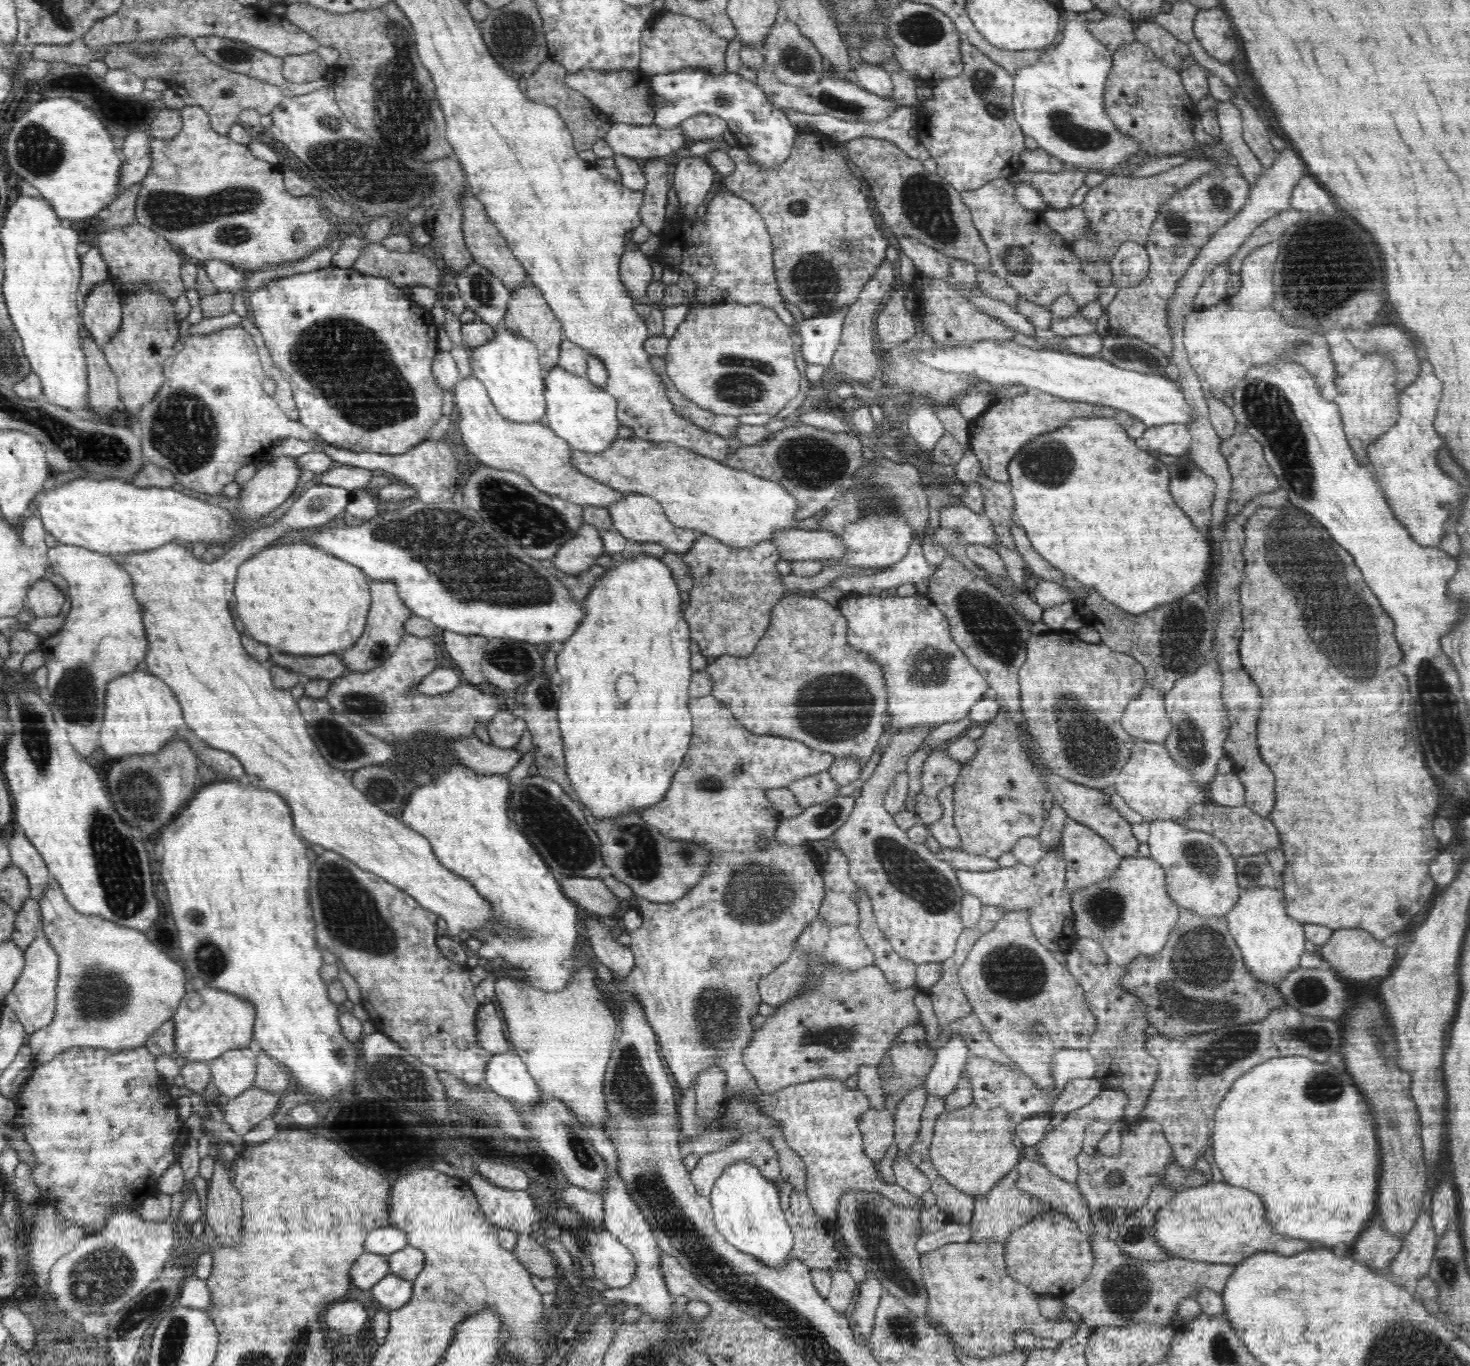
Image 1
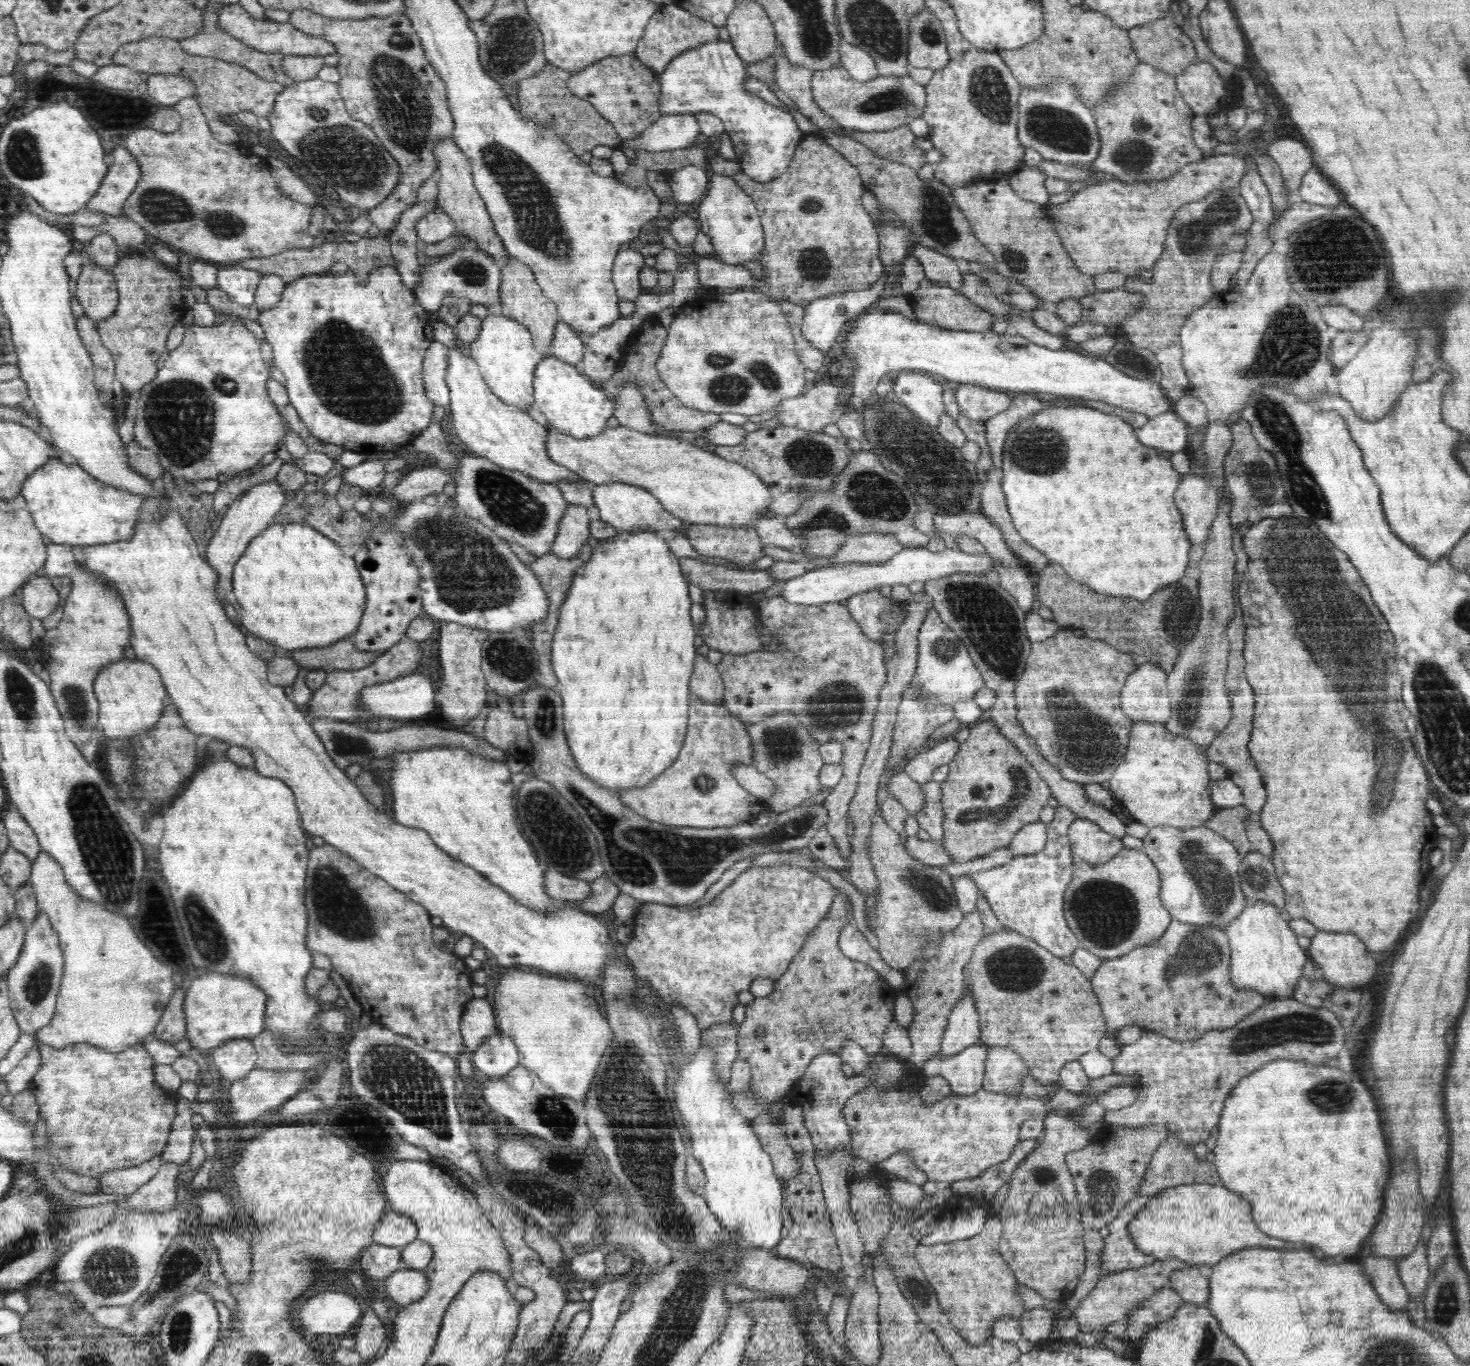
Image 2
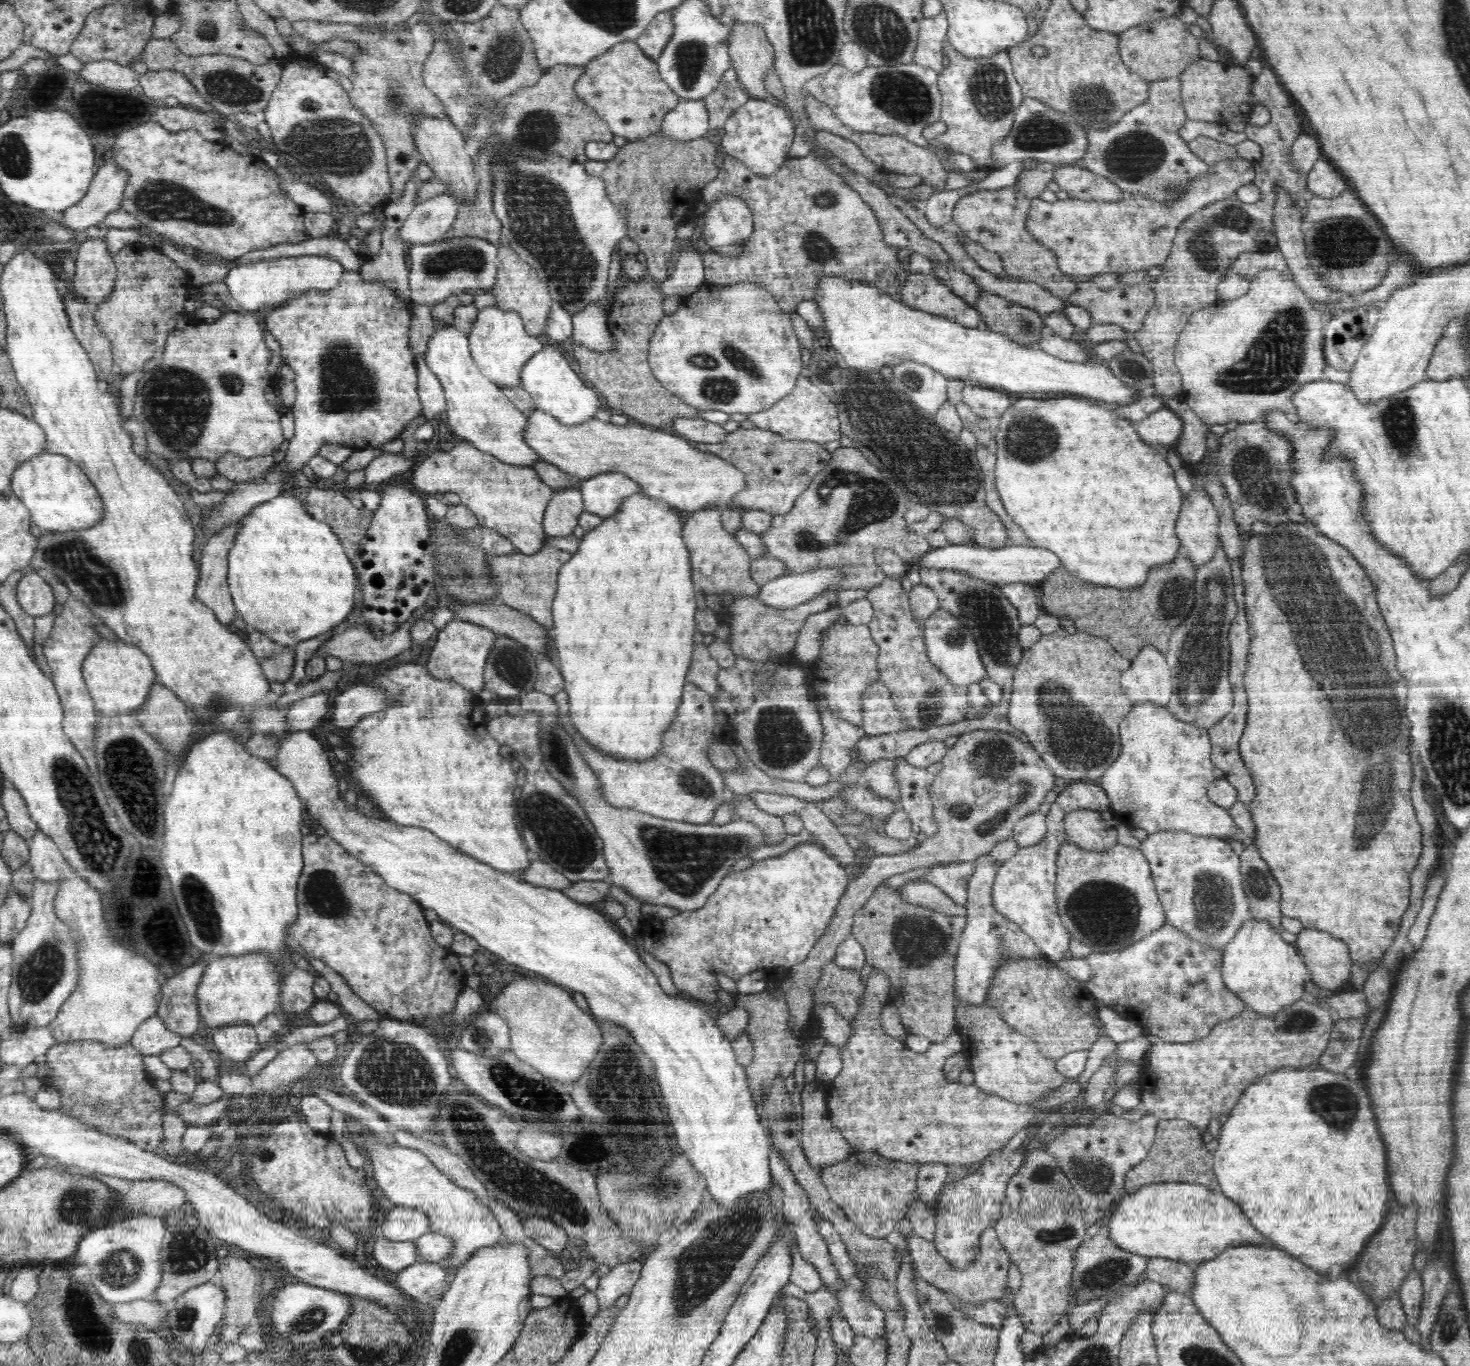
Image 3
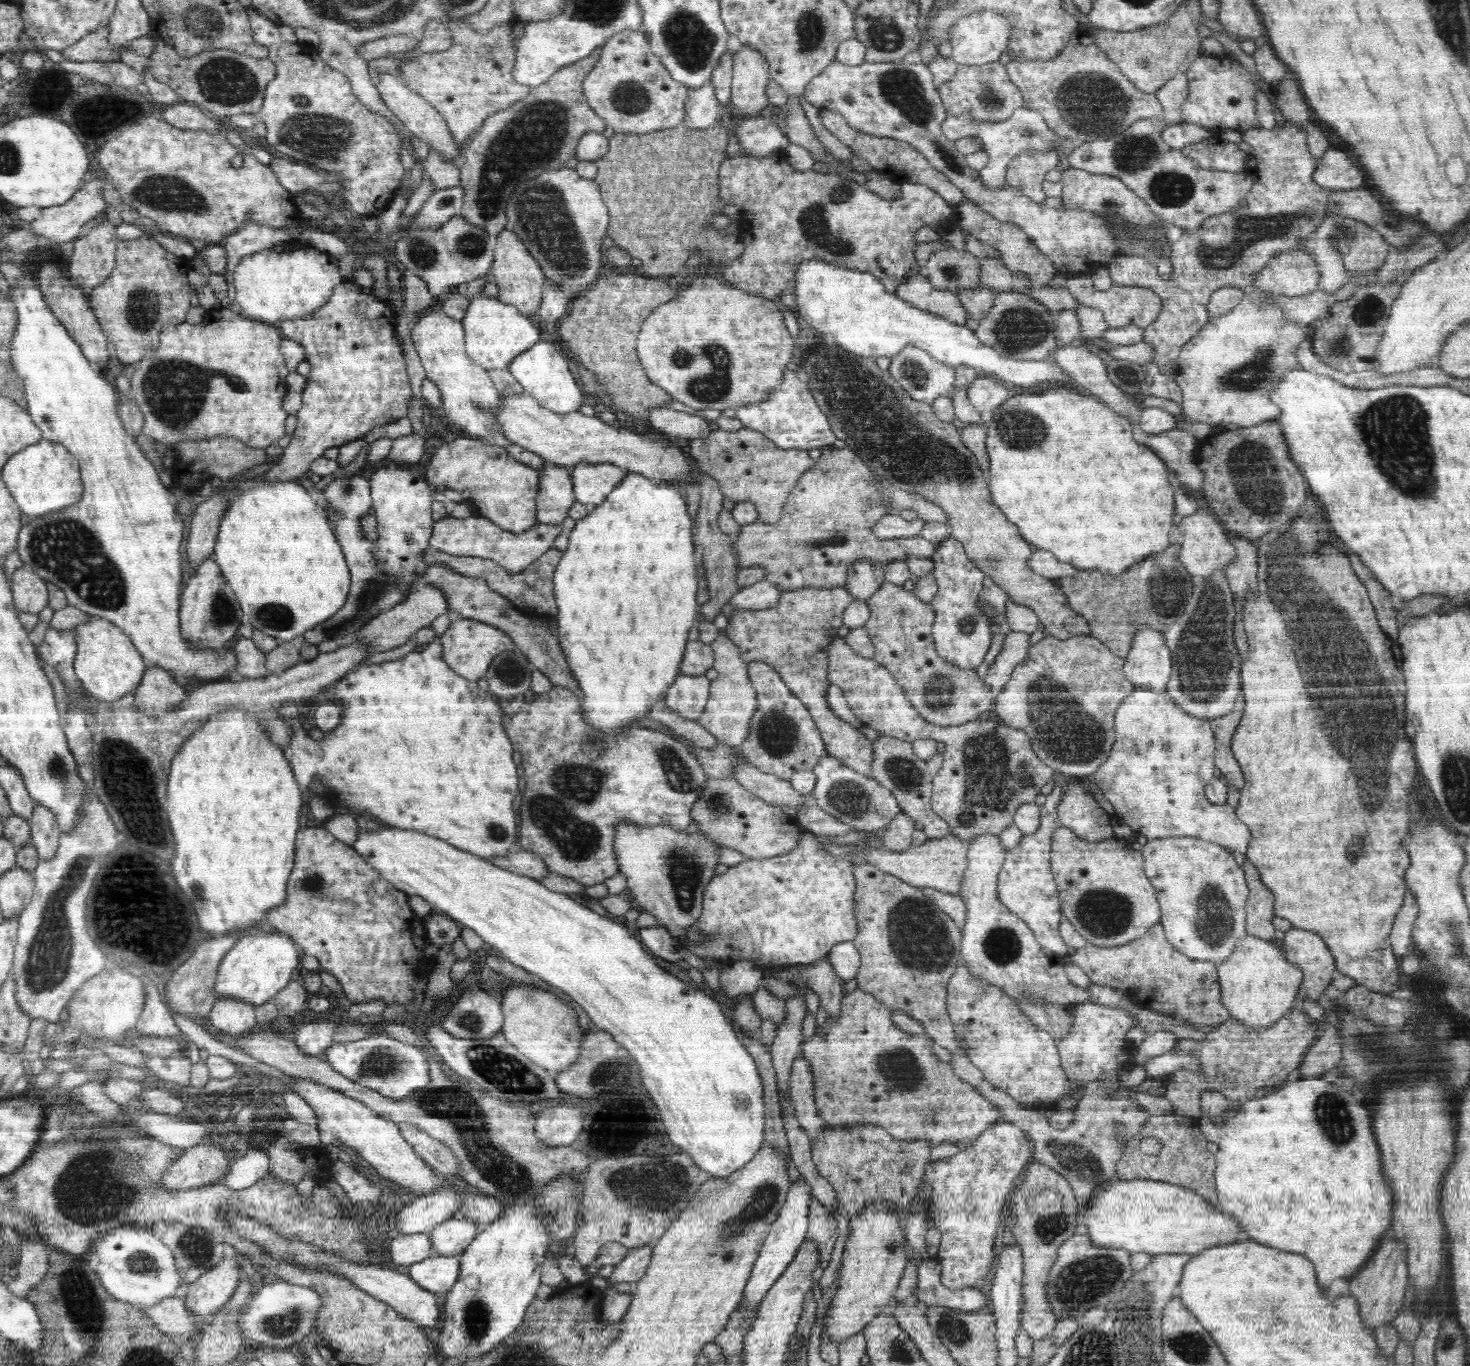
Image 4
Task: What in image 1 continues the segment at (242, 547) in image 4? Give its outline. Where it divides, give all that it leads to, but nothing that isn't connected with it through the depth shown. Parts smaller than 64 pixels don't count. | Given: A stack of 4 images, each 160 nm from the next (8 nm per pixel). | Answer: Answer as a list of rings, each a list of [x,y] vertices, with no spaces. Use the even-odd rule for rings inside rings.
[[[308,541],[264,547],[254,557],[242,562],[237,570],[234,614],[242,620],[245,632],[273,653],[286,653],[297,657],[319,657],[339,654],[352,648],[360,640],[371,607],[371,581],[360,567],[342,561],[322,549],[312,548]]]

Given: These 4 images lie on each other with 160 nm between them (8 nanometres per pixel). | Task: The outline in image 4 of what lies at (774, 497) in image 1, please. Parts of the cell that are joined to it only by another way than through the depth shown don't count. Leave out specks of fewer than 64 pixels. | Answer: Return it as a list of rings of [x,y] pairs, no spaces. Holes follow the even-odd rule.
[[[524,392],[523,394],[514,394],[514,396],[509,396],[509,394],[502,395],[503,405],[499,408],[499,413],[496,413],[496,423],[500,424],[500,427],[503,428],[503,435],[510,440],[512,443],[516,443],[522,448],[526,450],[532,451],[540,455],[546,463],[552,463],[553,465],[560,465],[564,467],[568,467],[570,469],[574,468],[574,466],[578,464],[596,464],[601,465],[602,463],[612,463],[622,469],[626,469],[626,472],[630,473],[638,473],[643,477],[648,479],[652,479],[652,481],[656,481],[656,484],[660,486],[661,484],[674,484],[674,482],[686,482],[686,478],[690,478],[690,460],[676,448],[676,446],[672,446],[670,444],[670,440],[664,440],[664,437],[660,436],[644,436],[644,434],[640,434],[638,436],[638,432],[628,432],[628,428],[623,426],[620,430],[618,428],[610,428],[610,425],[604,423],[599,417],[595,416],[593,418],[589,418],[588,416],[584,416],[581,413],[570,413],[570,414],[556,414],[551,412],[550,410],[540,406],[540,403],[536,401],[530,394]]]

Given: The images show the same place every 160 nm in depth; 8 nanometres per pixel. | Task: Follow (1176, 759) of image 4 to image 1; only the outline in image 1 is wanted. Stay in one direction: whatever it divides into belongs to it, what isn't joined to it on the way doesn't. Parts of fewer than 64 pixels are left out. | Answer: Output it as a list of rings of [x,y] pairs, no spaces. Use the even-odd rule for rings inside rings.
[[[1136,740],[1131,757],[1116,779],[1115,789],[1124,802],[1141,814],[1146,822],[1186,818],[1192,806],[1209,802],[1208,790],[1202,789],[1200,784],[1192,780],[1192,773],[1188,769],[1183,769],[1172,760],[1165,743]]]

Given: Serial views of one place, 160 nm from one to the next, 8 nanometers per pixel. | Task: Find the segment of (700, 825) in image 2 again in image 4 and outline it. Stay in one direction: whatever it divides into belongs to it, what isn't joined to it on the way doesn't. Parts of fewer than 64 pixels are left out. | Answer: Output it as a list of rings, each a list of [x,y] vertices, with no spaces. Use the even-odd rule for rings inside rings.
[[[680,674],[668,690],[665,702],[670,710],[682,717],[697,721],[704,712],[709,699],[711,680],[702,676]],[[554,686],[552,690],[539,694],[536,700],[525,702],[517,714],[505,715],[501,724],[504,725],[506,735],[510,737],[514,750],[520,752],[520,766],[525,770],[526,788],[518,811],[517,849],[537,854],[546,863],[550,873],[564,875],[585,886],[604,883],[606,878],[610,878],[620,871],[616,853],[613,851],[612,826],[616,826],[616,822],[632,822],[635,823],[635,826],[667,826],[672,830],[678,829],[678,831],[684,831],[693,822],[691,808],[698,802],[700,792],[706,788],[706,774],[696,757],[686,748],[684,742],[675,736],[664,734],[659,730],[632,727],[630,732],[626,732],[618,738],[610,736],[608,733],[602,733],[598,729],[590,728],[588,722],[584,721],[584,713],[580,712],[580,704],[578,704],[576,695],[561,686]]]

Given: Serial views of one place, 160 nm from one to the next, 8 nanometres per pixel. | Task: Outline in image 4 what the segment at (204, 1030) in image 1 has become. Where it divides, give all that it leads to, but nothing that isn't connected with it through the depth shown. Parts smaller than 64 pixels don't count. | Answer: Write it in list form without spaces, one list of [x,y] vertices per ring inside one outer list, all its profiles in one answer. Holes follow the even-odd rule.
[[[278,931],[256,932],[244,935],[224,955],[217,972],[213,992],[218,997],[232,997],[232,1000],[246,1001],[254,1008],[274,998],[301,973],[299,947],[292,937]]]

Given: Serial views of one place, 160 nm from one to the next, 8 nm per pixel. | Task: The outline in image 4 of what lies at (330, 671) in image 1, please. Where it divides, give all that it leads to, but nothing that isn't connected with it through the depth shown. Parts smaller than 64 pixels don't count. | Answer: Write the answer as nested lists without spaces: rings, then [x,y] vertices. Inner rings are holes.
[[[424,585],[420,588],[414,588],[406,596],[404,602],[393,606],[390,610],[382,612],[380,616],[372,618],[365,628],[358,630],[356,640],[366,643],[370,654],[387,651],[404,644],[407,640],[415,637],[416,632],[422,628],[428,627],[440,616],[448,612],[449,606],[446,601],[444,591],[432,585]]]

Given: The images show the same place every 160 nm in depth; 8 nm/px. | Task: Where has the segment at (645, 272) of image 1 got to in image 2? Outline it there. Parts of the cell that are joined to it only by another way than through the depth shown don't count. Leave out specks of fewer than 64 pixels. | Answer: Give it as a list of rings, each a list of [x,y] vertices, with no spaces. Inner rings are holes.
[[[633,249],[619,251],[616,254],[611,282],[621,300],[634,301],[640,293],[645,292],[639,283],[639,272],[646,265],[645,259],[638,250]]]

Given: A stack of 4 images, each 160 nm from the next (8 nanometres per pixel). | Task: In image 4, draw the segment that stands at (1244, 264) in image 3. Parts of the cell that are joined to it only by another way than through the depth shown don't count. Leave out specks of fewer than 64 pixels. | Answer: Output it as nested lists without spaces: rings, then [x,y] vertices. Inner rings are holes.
[[[1304,250],[1274,254],[1268,266],[1256,274],[1254,286],[1289,297],[1314,292],[1320,288],[1320,272],[1315,255]]]

